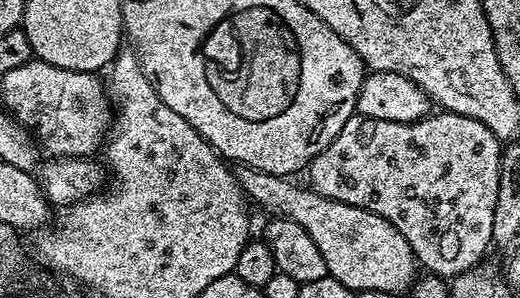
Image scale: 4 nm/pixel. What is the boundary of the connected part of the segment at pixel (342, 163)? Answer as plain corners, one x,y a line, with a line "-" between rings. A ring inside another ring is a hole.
440,111
410,123
390,123
386,119
353,115
346,127
338,131
334,143
309,163
307,184
318,195
382,215
382,219
402,231
417,262
423,268
425,265
431,276
451,279
481,264
488,245
493,244
501,152
501,141
478,123
478,119
466,115

